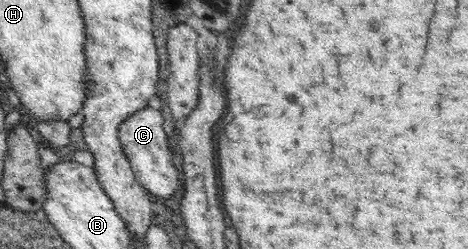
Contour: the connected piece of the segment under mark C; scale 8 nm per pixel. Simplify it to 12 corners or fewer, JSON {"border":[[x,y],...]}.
{"border":[[150,106],[120,124],[125,156],[157,196],[179,188],[163,111]]}

